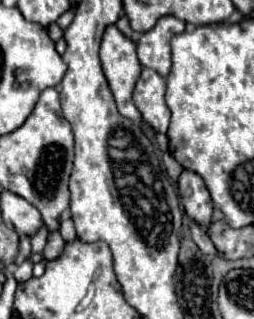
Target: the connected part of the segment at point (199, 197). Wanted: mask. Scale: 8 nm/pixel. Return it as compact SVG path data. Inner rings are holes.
M183 170L177 182L177 190L187 216L197 224L209 226L213 214L213 200L205 186L205 180L191 170Z

